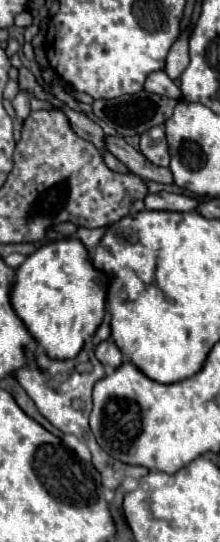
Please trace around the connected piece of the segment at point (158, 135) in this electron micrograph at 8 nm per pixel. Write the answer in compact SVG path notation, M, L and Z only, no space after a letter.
M161 125L151 127L141 135L141 153L155 165L167 167L169 165L169 151L167 151L167 141L165 141L165 131Z

